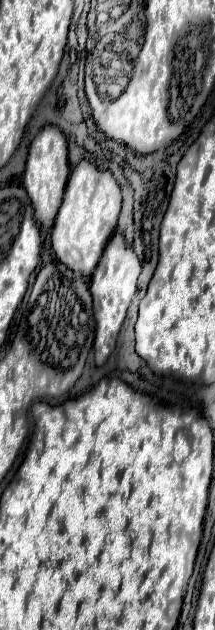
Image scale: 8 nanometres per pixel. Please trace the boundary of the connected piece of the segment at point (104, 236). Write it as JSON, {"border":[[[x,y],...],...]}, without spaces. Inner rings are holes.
{"border":[[[81,160],[69,174],[63,202],[51,230],[51,248],[55,258],[71,270],[89,278],[101,258],[107,240],[113,236],[121,210],[121,190],[109,170],[99,170],[95,164]]]}

